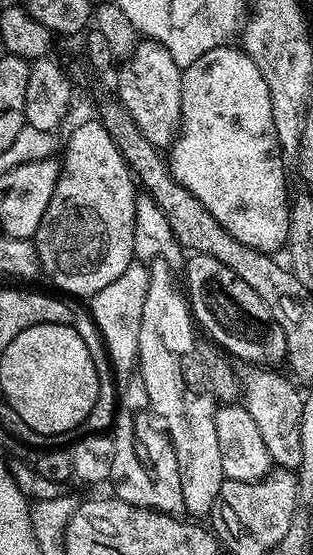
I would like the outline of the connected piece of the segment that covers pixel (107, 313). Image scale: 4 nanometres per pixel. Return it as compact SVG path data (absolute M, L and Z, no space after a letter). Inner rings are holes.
M135 262L120 274L112 286L104 286L94 296L89 297L90 312L94 315L94 324L102 331L102 340L106 343L106 352L110 355L109 367L119 381L126 382L135 375L138 364L138 343L140 328L144 314L144 302L148 298L152 272L149 272L141 262Z

